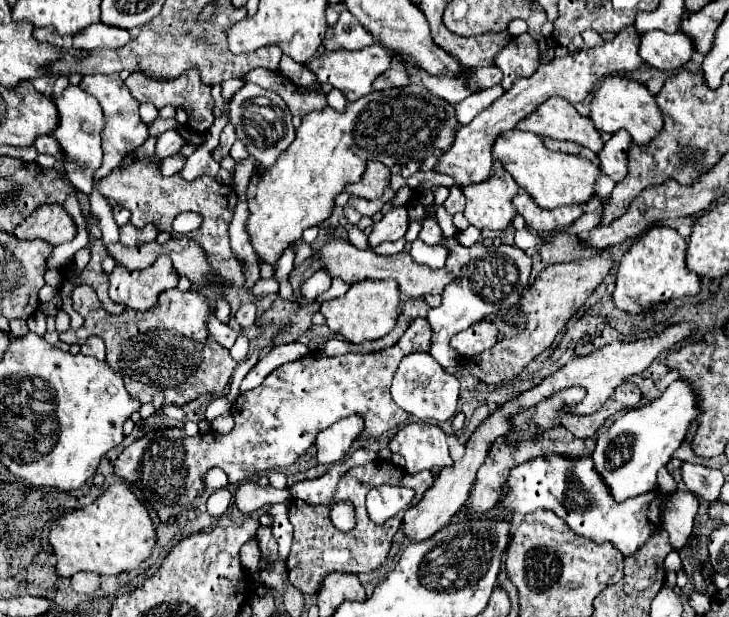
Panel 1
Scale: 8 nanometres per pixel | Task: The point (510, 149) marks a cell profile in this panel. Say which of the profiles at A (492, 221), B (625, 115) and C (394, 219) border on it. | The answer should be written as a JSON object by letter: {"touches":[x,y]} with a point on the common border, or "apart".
{"A":{"touches":[509,173]},"B":"apart","C":"apart"}

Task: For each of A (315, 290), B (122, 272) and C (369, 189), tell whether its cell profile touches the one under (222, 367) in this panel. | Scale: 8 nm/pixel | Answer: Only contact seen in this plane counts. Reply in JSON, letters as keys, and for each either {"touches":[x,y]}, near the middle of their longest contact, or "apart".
{"A":"apart","B":{"touches":[154,305]},"C":"apart"}

